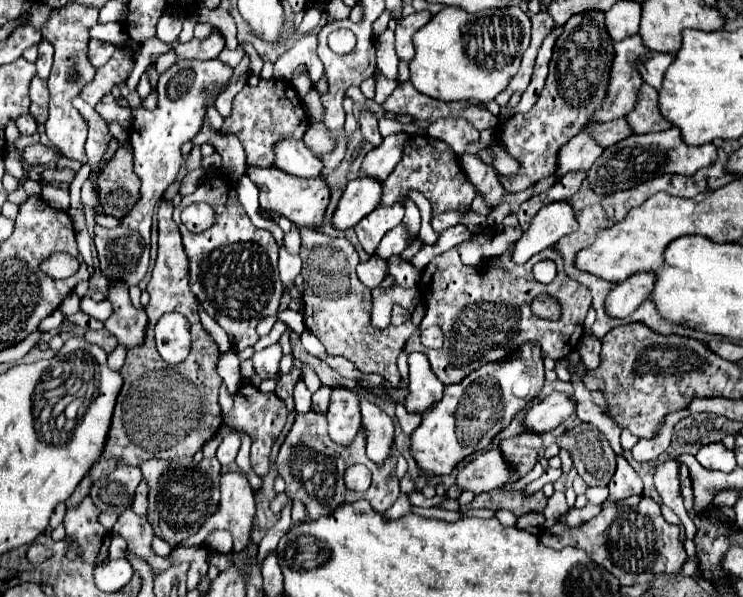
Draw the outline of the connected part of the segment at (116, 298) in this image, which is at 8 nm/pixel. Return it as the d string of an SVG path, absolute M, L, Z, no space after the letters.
M114 283L110 287L108 301L112 303L114 313L104 323L106 329L114 333L118 337L118 343L124 345L126 349L142 343L142 339L146 337L146 325L148 325L146 311L138 311L132 307L128 289L122 283Z

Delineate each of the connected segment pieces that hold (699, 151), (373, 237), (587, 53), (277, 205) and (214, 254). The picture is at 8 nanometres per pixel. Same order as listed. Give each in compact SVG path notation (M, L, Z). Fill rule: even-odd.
M676 127L666 129L662 133L646 133L646 135L630 135L622 139L622 143L610 145L604 153L596 159L594 167L590 167L586 181L594 193L610 195L614 191L626 191L642 181L654 179L664 173L678 173L678 175L694 175L700 167L708 167L716 159L716 147L706 143L702 147L690 147L682 143L680 133Z
M400 203L392 205L392 207L378 207L374 209L370 215L366 215L356 227L356 235L358 235L358 241L360 245L364 247L366 253L374 253L380 239L390 231L394 229L404 217L404 207Z
M586 11L568 19L564 33L554 47L550 75L536 105L528 113L514 115L512 121L504 121L498 129L500 143L506 147L506 151L510 151L510 155L514 155L514 159L518 159L518 163L522 163L522 171L518 171L518 175L510 175L510 179L498 175L508 193L524 191L556 171L558 149L582 131L606 97L612 59L614 41L604 29L602 11Z
M246 167L246 175L260 189L260 205L266 211L288 217L298 227L320 227L324 211L328 207L328 185L322 179L298 179L296 175L286 175L278 167Z
M208 171L206 177L202 179L200 187L192 195L182 197L182 203L178 207L174 207L174 221L180 227L184 249L190 259L190 289L192 289L192 293L198 297L204 311L208 315L212 315L216 319L216 323L228 333L234 351L252 347L258 341L256 325L264 317L274 315L278 311L278 303L282 297L282 281L278 275L278 243L274 241L272 233L252 225L248 215L240 209L240 203L236 199L236 191L232 187L232 183L218 171ZM194 201L208 201L210 205L214 205L214 211L216 211L216 225L204 233L190 233L184 227L184 223L180 221L180 211L188 203L194 203Z

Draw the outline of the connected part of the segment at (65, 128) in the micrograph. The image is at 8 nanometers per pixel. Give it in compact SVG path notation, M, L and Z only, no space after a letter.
M70 1L62 9L54 9L42 27L42 39L54 45L54 65L50 71L48 79L48 89L50 89L50 115L46 121L46 135L50 143L66 157L78 163L86 163L86 153L84 153L84 143L86 143L86 133L88 127L80 113L72 107L72 99L80 95L82 87L94 79L94 67L90 65L86 57L86 47L90 41L90 27L94 27L98 21L98 9L80 5L76 1Z

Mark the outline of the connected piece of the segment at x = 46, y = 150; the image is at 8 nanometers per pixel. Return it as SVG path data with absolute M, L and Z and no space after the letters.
M40 143L36 145L28 145L22 153L22 159L28 163L28 165L44 165L44 163L50 163L56 159L56 153L50 149L50 147L44 147Z

